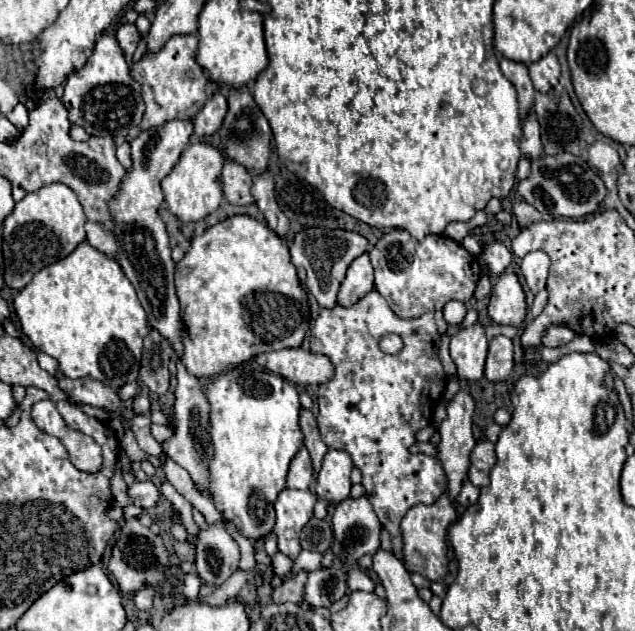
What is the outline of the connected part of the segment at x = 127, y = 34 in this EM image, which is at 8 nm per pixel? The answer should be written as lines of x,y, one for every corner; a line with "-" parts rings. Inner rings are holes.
124,23
124,25
118,29
116,39
118,39
118,43
120,43
126,59
132,59
132,53
136,51
142,35
138,33
138,29
136,29
134,23

